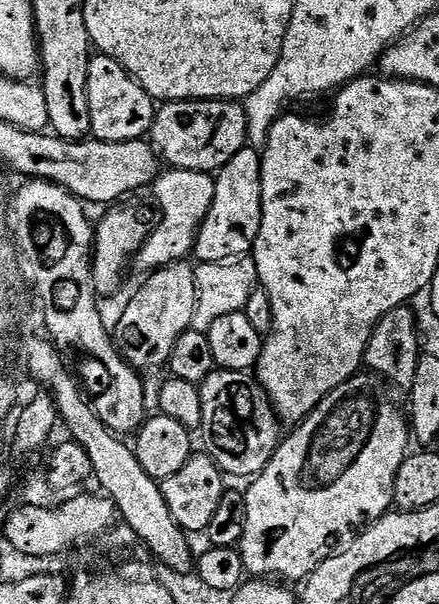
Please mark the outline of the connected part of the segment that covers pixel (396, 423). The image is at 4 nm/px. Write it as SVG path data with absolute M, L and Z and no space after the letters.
M362 370L356 376L352 376L350 380L345 380L339 386L335 386L335 390L331 390L331 394L327 394L327 398L323 398L323 402L319 402L319 406L315 406L315 410L311 410L311 414L290 431L294 432L290 436L288 433L282 439L268 466L250 483L253 485L249 489L244 489L245 525L243 526L243 538L239 545L239 551L243 558L245 571L250 577L280 578L285 582L293 582L289 580L304 581L328 556L334 555L342 545L352 541L358 533L374 524L393 508L395 474L399 474L399 466L405 461L406 455L410 451L411 429L407 423L406 413L402 409L400 412L393 405L388 391L390 392L390 389L387 387L386 381L368 370Z

